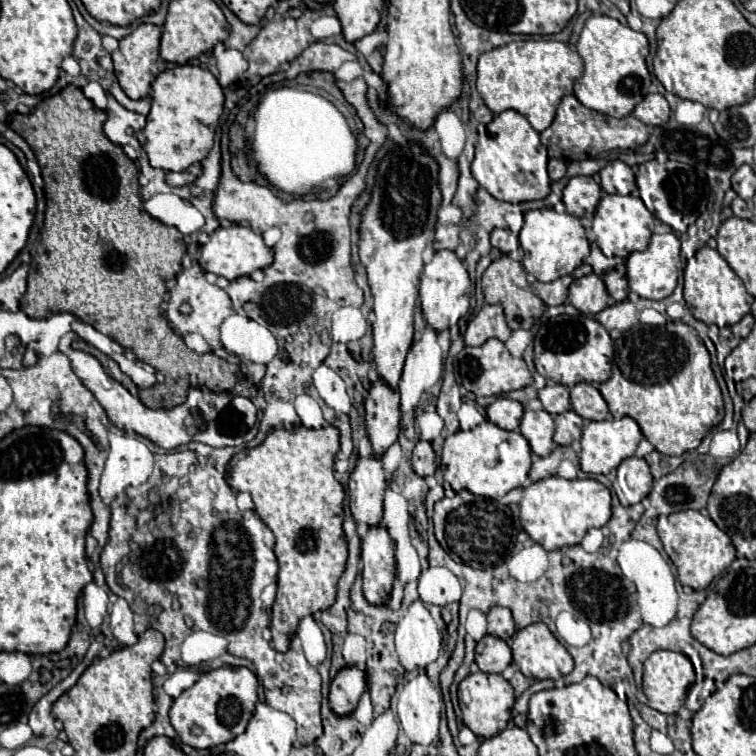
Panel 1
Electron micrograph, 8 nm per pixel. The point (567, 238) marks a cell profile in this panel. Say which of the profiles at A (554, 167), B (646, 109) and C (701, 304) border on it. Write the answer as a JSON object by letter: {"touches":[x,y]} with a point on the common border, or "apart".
{"A":"apart","B":"apart","C":"apart"}

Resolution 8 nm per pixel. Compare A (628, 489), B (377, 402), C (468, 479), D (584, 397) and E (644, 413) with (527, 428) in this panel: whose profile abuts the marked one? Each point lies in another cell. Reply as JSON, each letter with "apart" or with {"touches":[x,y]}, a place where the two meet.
{"A":"apart","B":"apart","C":{"touches":[525,439]},"D":"apart","E":"apart"}

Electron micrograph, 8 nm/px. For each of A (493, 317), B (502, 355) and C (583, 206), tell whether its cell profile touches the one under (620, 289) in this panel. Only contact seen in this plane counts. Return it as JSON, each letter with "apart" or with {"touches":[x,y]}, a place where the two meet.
{"A":"apart","B":"apart","C":"apart"}

